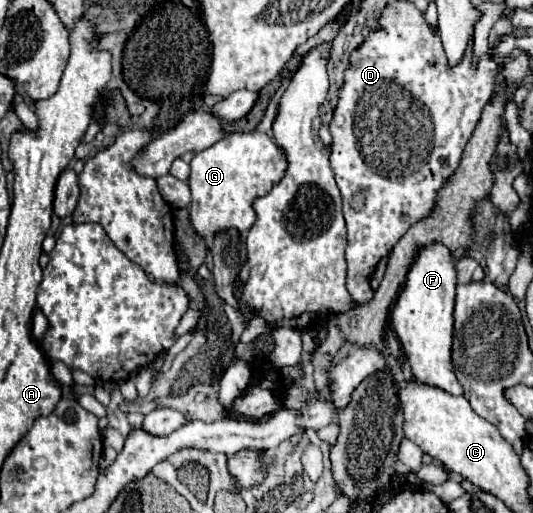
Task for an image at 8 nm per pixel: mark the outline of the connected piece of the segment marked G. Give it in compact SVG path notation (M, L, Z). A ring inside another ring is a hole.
M258 131L230 133L212 147L196 153L190 161L188 177L188 185L192 191L190 223L196 235L200 235L202 239L212 239L220 231L248 231L256 219L252 201L258 195L268 193L270 187L284 177L284 171L284 153L278 149L278 145L274 145L274 139Z

